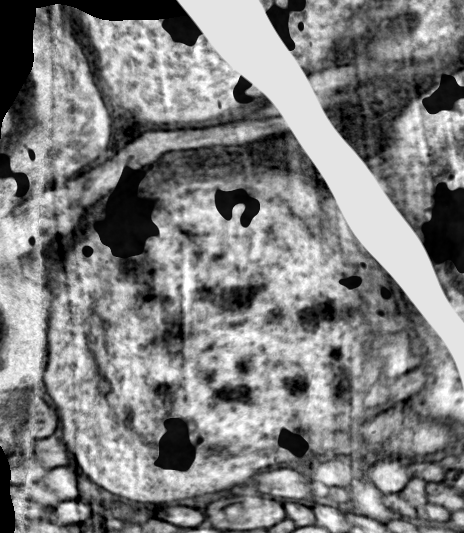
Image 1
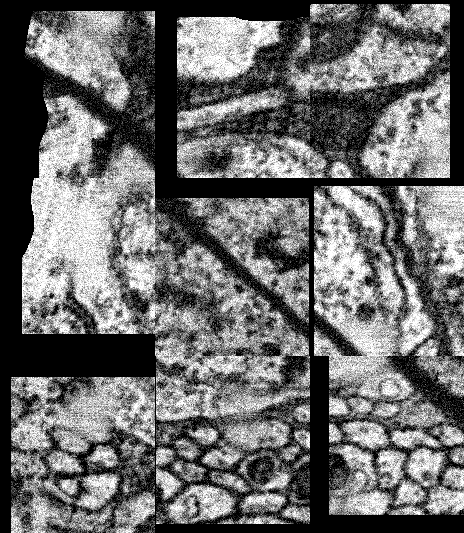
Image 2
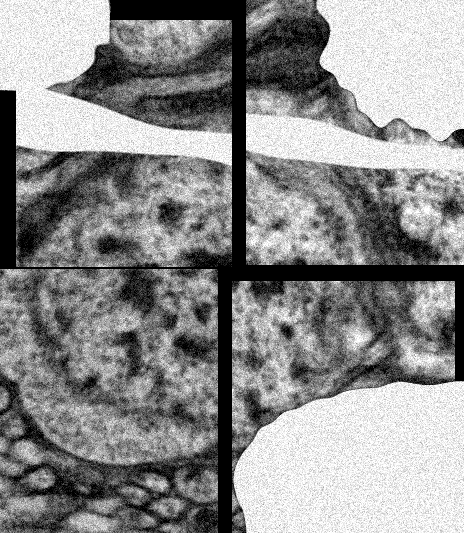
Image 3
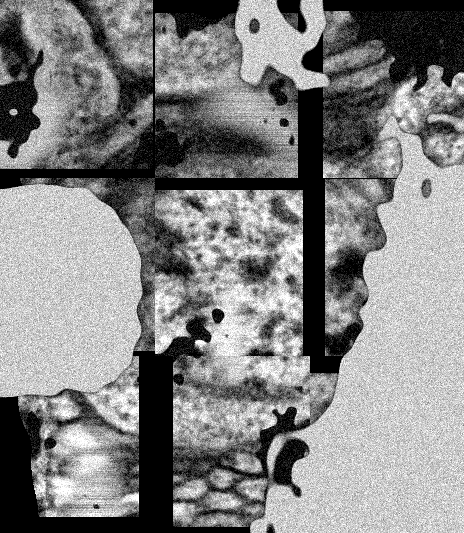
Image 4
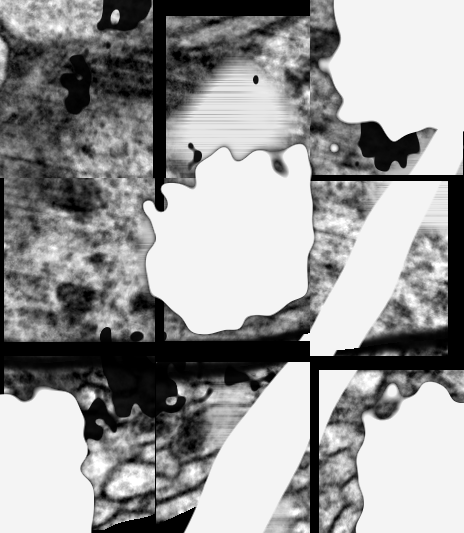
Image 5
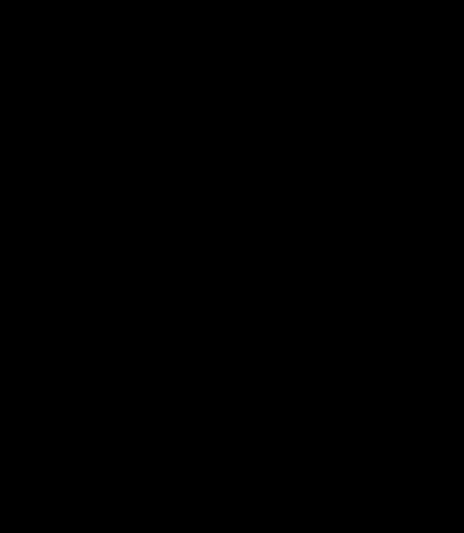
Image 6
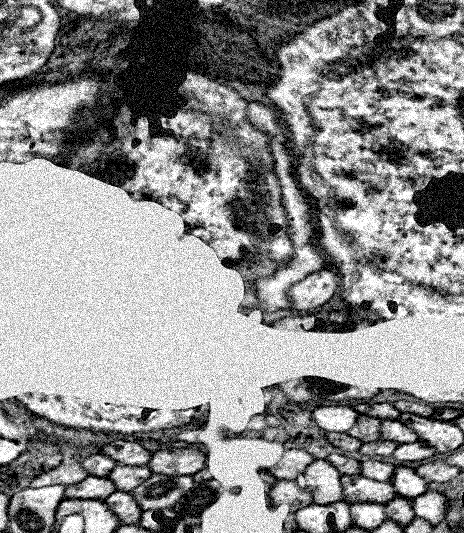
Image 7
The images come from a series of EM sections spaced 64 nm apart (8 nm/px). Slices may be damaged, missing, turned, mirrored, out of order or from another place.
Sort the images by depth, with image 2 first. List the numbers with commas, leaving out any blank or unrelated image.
2, 3, 1, 4, 5, 7

